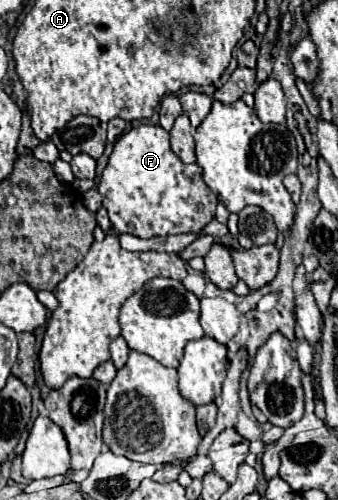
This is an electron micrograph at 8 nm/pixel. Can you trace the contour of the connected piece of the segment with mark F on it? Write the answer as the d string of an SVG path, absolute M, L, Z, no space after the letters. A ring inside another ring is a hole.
M160 125L132 127L114 143L114 151L98 183L98 193L104 197L104 207L114 229L140 239L200 233L214 219L218 203L218 197L202 179L202 169L196 163L186 165L176 157L170 149L168 131Z

